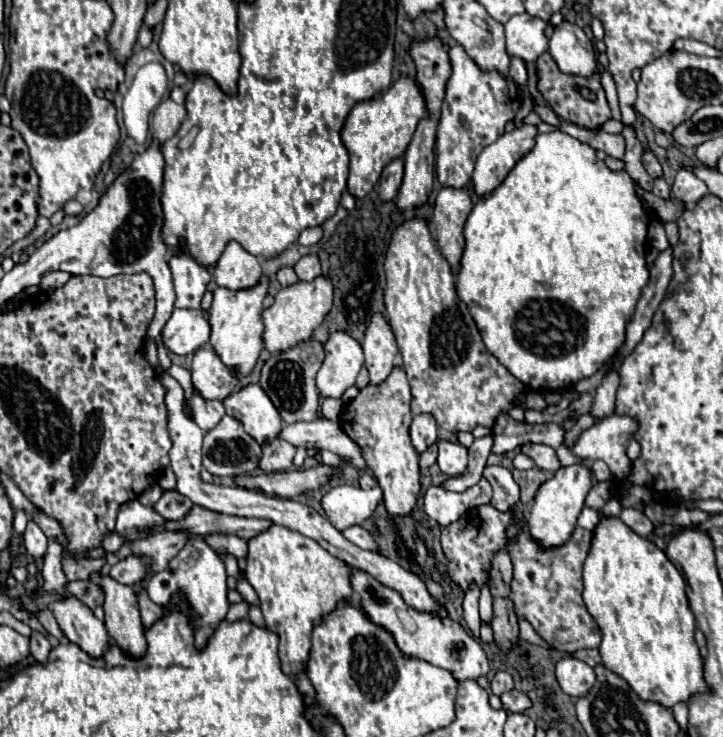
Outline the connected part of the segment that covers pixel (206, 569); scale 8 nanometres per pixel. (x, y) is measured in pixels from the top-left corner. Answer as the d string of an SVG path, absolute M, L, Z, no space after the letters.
M190 538L186 542L186 546L178 552L178 556L174 556L174 560L170 560L168 568L162 572L156 572L148 584L146 590L150 594L150 600L160 604L160 606L168 606L170 604L170 596L172 592L182 592L188 602L190 602L190 624L194 628L196 634L196 646L202 648L208 640L208 636L214 632L214 628L220 624L220 620L224 620L226 612L228 612L228 586L226 586L226 566L224 560L202 540L202 538Z

